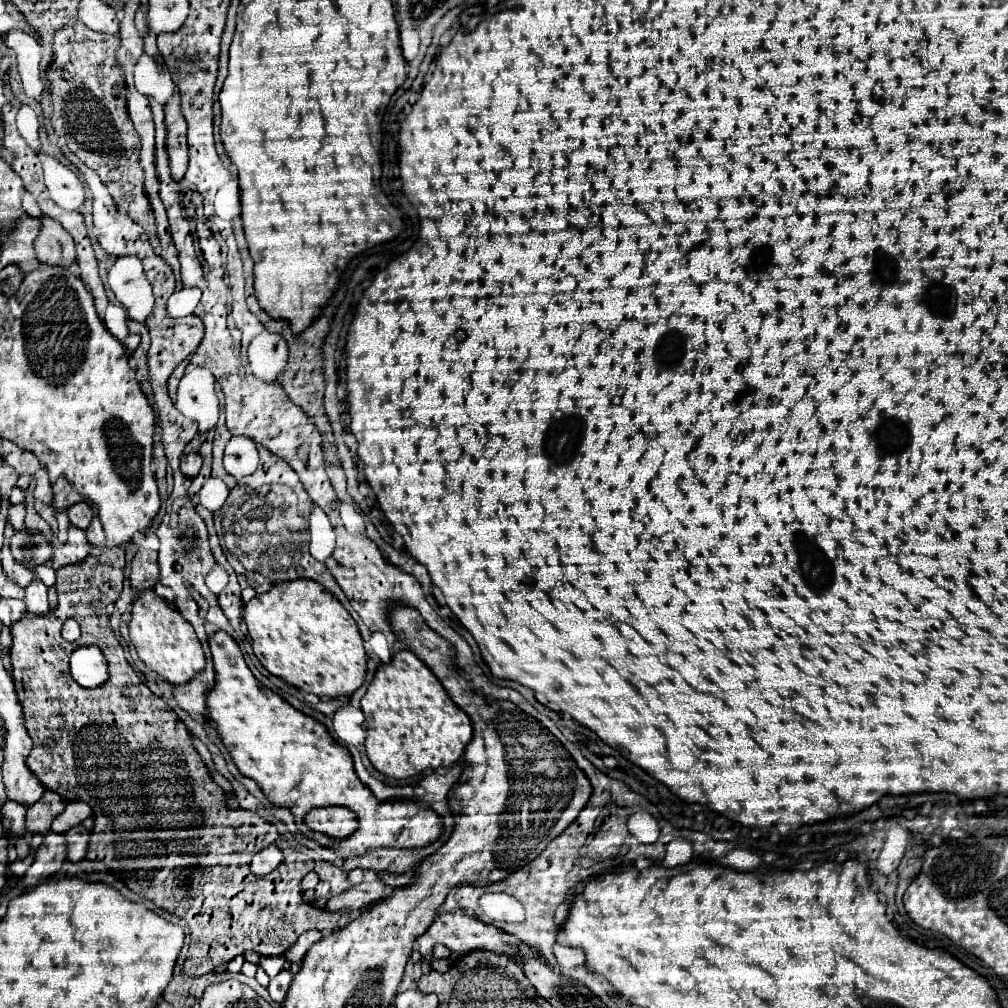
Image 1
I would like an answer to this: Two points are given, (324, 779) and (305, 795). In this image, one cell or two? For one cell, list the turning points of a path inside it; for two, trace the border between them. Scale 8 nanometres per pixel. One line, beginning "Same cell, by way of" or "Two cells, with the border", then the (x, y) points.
Same cell, by way of (317, 781)

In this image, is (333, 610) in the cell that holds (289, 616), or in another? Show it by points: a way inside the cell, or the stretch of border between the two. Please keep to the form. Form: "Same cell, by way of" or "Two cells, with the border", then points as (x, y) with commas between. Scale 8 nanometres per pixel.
Same cell, by way of (310, 610)

